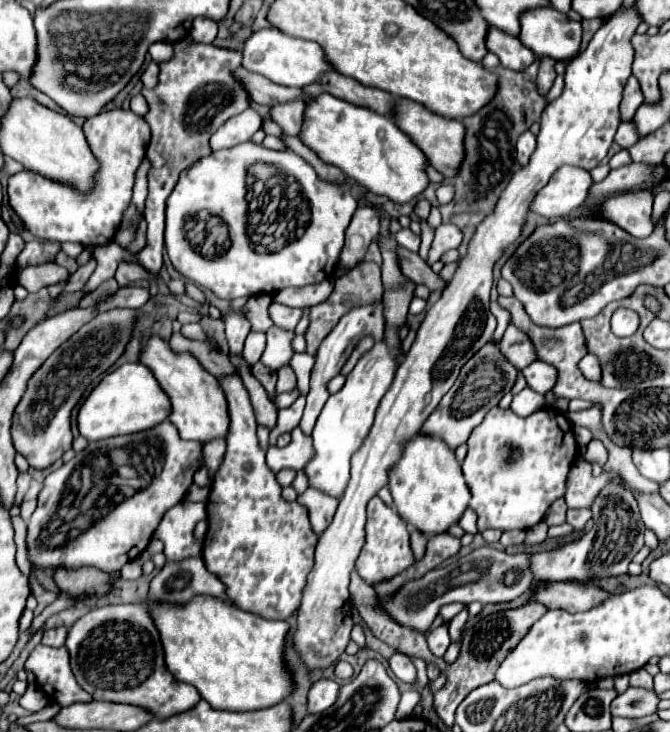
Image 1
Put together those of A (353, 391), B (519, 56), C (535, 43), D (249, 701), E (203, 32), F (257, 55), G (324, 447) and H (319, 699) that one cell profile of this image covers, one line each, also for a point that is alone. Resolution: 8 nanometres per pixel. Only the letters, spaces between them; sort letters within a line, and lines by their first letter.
A G
B
C
D
E
F
H

